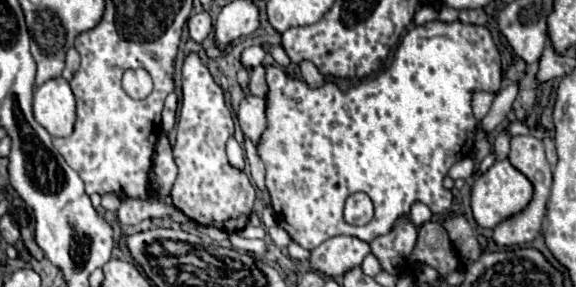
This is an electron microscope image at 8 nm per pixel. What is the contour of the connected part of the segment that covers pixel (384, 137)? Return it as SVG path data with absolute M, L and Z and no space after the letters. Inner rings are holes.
M430 21L426 25L420 27L412 27L400 41L392 65L388 69L384 69L378 77L374 79L366 79L360 81L356 85L352 85L348 91L342 91L336 83L332 81L324 81L322 87L310 87L306 81L302 79L294 79L290 77L284 67L280 65L268 65L266 67L266 83L268 83L268 93L266 93L266 131L262 133L256 151L262 159L262 163L266 165L266 187L272 199L272 209L276 213L276 223L292 237L292 241L296 241L298 245L302 245L304 249L312 251L316 249L322 241L328 241L330 237L336 235L352 235L358 237L360 241L370 243L374 237L386 235L390 233L390 229L396 225L396 221L402 215L410 215L410 207L414 203L424 203L430 207L430 211L434 215L446 213L452 205L452 193L448 189L444 189L442 181L448 175L448 169L470 155L472 147L474 147L474 135L476 135L476 119L472 115L472 107L470 107L470 95L472 91L488 91L488 93L498 93L500 91L500 83L502 83L502 69L500 69L500 53L492 41L492 35L486 27L478 27L478 25L464 25L460 21L454 23L442 23L442 21ZM352 193L368 193L372 203L374 203L374 219L364 225L364 227L356 227L356 225L348 225L342 217L344 211L344 201L352 195Z

